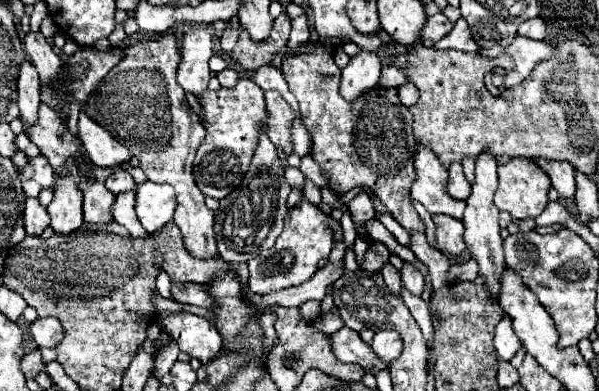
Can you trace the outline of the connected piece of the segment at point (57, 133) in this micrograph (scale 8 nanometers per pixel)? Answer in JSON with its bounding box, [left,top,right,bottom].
[24,104,96,182]

